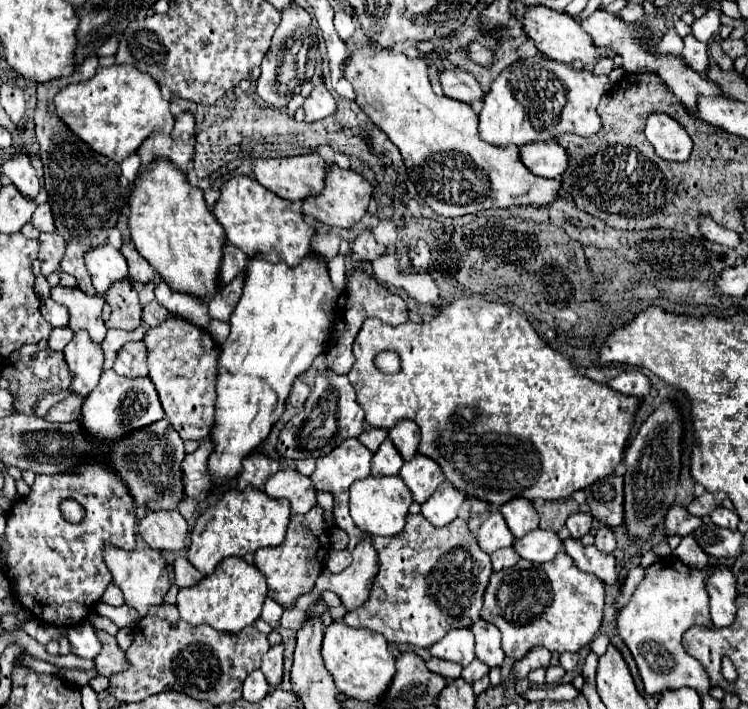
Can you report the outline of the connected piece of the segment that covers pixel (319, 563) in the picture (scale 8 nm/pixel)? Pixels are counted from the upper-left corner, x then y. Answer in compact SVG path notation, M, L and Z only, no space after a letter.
M314 507L308 515L292 515L282 545L260 549L254 553L254 565L268 581L268 597L284 609L292 609L296 599L314 589L314 583L324 569L324 557L330 551L330 529L322 519L322 509Z

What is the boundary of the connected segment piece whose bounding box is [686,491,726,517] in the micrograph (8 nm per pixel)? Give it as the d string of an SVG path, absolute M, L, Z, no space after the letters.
M704 491L700 497L696 497L686 509L690 515L696 515L696 517L704 517L704 515L710 515L726 497L722 493L708 493Z

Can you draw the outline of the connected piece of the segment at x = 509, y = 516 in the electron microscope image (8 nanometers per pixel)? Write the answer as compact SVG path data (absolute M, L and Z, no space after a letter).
M522 497L508 501L504 507L500 507L500 511L514 537L522 537L528 531L538 529L538 513L532 503Z

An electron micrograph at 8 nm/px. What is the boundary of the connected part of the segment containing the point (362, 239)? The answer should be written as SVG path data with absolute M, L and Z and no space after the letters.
M364 229L352 245L352 259L356 259L356 261L364 261L364 259L374 261L382 253L386 253L386 245L376 243L376 239L372 235L372 229Z

